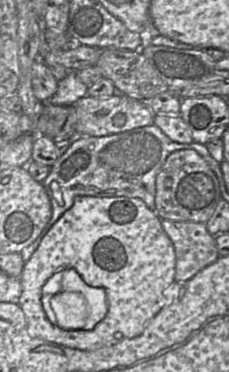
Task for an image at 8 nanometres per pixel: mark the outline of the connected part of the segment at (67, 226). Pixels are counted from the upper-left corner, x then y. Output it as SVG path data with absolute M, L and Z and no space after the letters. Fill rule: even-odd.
M79 196L52 225L31 258L25 262L20 276L22 293L18 305L24 312L27 329L31 336L65 347L94 350L136 337L143 332L145 326L164 306L168 288L175 281L175 268L174 245L163 229L161 218L149 209L142 199L125 196ZM73 267L87 285L101 287L106 292L108 310L104 319L94 329L61 329L48 320L43 309L42 291L45 282L57 275L60 278L60 275L63 275L68 268Z

